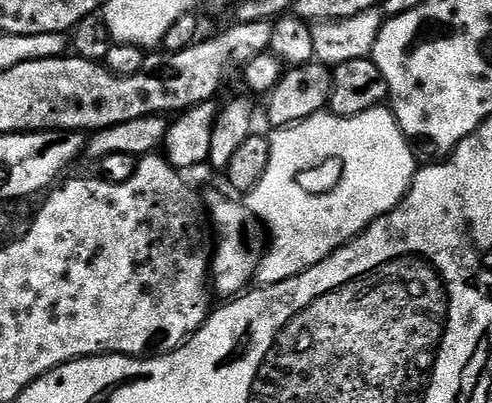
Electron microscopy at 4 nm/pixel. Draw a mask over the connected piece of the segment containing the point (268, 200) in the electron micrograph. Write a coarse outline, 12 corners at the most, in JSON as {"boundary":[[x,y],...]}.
{"boundary":[[385,105],[269,135],[244,205],[262,286],[391,214],[414,150]]}

